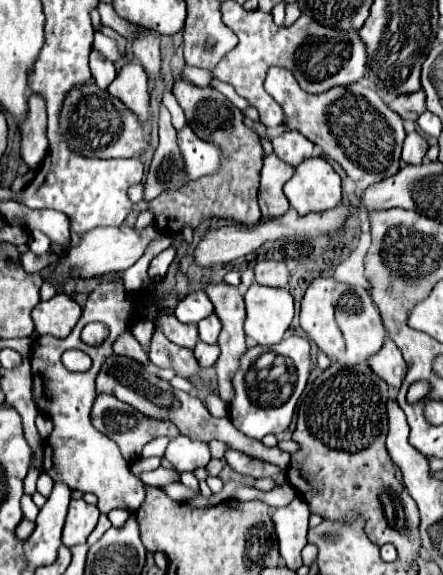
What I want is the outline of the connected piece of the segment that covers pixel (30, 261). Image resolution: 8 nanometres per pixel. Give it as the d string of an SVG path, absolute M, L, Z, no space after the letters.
M52 244L50 245L50 251L44 255L44 257L36 257L32 251L26 251L26 253L22 253L22 257L20 257L20 261L22 261L22 267L28 271L28 273L38 273L38 271L42 271L46 265L50 265L54 259L58 259L60 257L60 253L52 253Z

